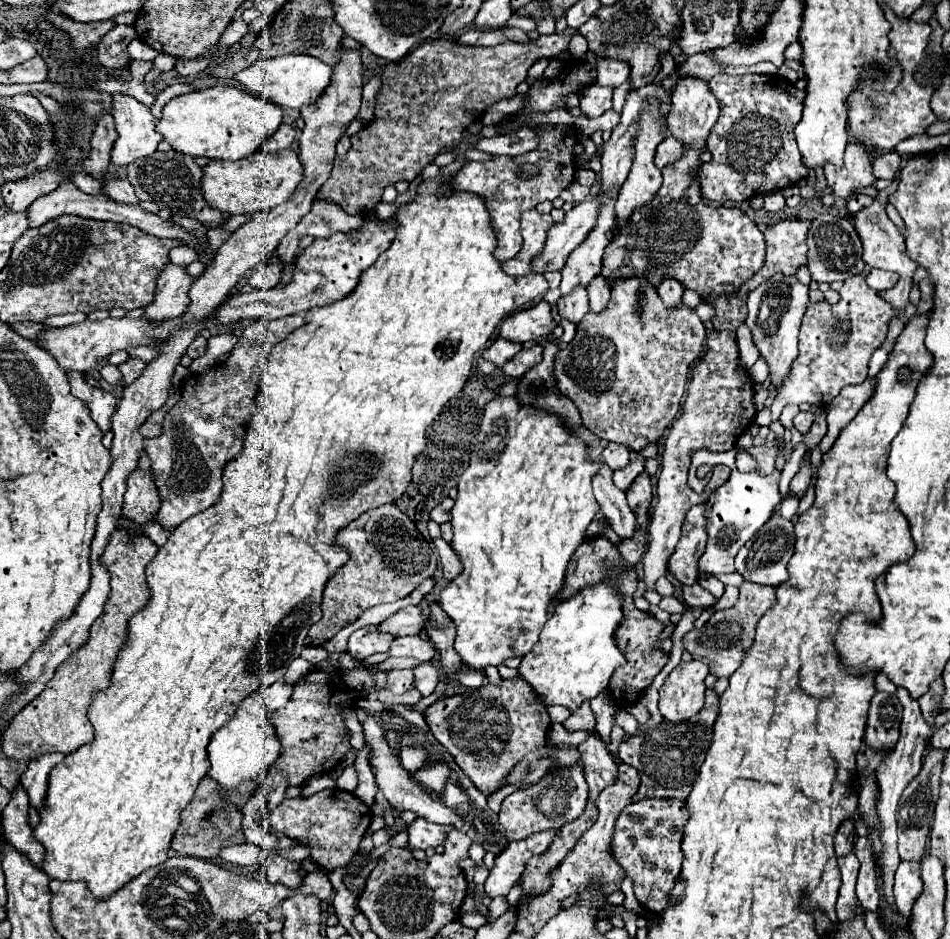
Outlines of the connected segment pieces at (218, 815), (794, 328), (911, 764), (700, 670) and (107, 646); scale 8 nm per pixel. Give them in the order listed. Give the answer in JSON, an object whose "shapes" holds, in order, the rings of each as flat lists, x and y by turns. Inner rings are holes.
{"shapes":[[[205,776,197,786,191,804,181,814,181,824,171,838,171,848,181,856,195,856,203,860,217,858,221,848,245,842,243,830,241,830,241,818,243,818,241,812,235,810,229,802,225,802,217,782]],[[775,274,765,282,761,282,755,290,751,290,747,298,749,316,745,324,751,328,755,346,759,348,759,352,765,356,769,364,771,382,775,386,783,382,783,378,787,376,787,370,791,368,791,362,797,358,797,352,799,352,797,334,799,334,801,318,807,306,809,306,809,288,801,284,795,276,781,276,781,274]],[[897,688,897,698,903,706,903,722,901,722,901,736,899,742,895,746,895,750,891,750,891,754,887,754,883,758,883,762,877,766,875,774,877,774,877,782,879,782,879,804,877,804,877,818,879,818,879,826,881,826,881,852,879,852,879,866,881,866,881,880,883,880,883,896,885,902,895,910,895,902,893,902,893,874,901,862,899,854,897,854,897,824,895,824,895,812,897,812,897,802,901,798,901,792,907,788,907,784,919,774,921,770,921,756,925,750,925,740,931,732,931,726,927,724,927,720,921,714,919,702,913,700,907,690]],[[681,662,659,690,659,710,669,722,681,722,695,716,705,704,705,676,709,674,703,662]],[[115,530,115,538,111,538,111,546,103,552,103,564,111,572,111,594,105,602,103,614,91,624,89,640,83,648,75,650,69,660,65,660,47,682,45,690,29,702,15,718,9,722,7,730,3,732,1,750,7,758,21,762,21,760,35,760,49,752,71,754,81,746,91,744,93,740,93,726,87,718,87,710,91,706,93,694,107,690,111,684,111,670,121,646,127,642,127,624,129,618,143,610,151,598,151,590,147,586,145,566,155,558,157,546,143,538,143,542,135,542,131,550,123,546,123,534]]]}

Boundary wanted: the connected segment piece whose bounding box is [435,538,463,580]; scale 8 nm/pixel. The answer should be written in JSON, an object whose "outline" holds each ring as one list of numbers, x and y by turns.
{"outline":[[443,538,435,540,435,546,437,546,437,550,439,550,439,558,441,558,441,566,443,566,445,578,447,578,447,580,453,580,457,574,461,574,463,564,459,562,459,558,455,556,455,552,451,550,451,546,449,546]]}

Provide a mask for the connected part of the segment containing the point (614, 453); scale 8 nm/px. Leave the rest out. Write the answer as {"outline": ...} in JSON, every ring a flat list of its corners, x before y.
{"outline":[[609,442,609,446,603,450,603,460,611,470,619,470,629,462,629,448,623,444]]}

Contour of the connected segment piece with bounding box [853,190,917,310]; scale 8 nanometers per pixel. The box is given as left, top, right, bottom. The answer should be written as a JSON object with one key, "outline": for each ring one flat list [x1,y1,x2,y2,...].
{"outline":[[881,190,869,208,853,214,853,224,855,224,855,230,861,238,861,242,863,242,863,262,871,268,889,270,889,272,895,272,899,276,899,280,893,288,880,291,879,295,881,298,885,298,895,310,904,310,905,304,909,302,909,292,913,286,913,274,917,270,917,264,907,256,905,238,899,234,895,224,885,214,887,198,889,198,889,190]]}

